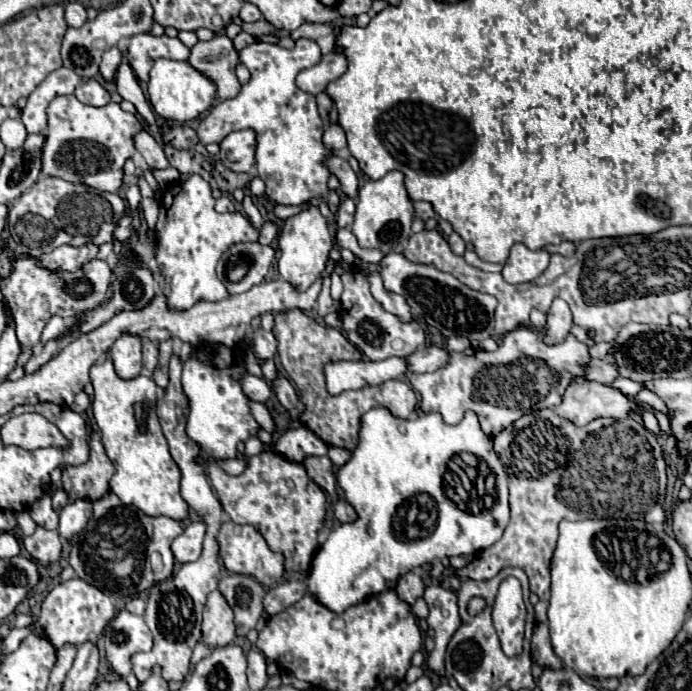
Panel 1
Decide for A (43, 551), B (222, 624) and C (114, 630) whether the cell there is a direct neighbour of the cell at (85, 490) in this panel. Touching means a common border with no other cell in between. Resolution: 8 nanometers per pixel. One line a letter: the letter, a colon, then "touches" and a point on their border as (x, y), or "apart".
A: apart
B: apart
C: apart

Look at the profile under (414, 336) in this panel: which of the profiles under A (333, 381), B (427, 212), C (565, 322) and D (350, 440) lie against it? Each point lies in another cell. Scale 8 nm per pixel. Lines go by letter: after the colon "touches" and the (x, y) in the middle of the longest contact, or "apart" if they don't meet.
A: touches (384, 359)
B: apart
C: apart
D: touches (351, 342)

